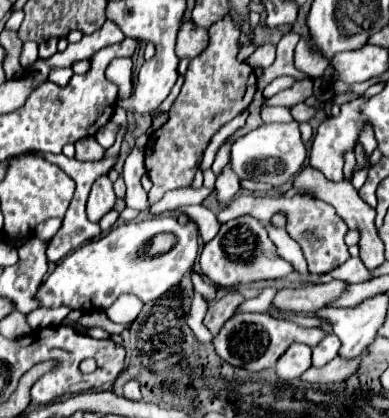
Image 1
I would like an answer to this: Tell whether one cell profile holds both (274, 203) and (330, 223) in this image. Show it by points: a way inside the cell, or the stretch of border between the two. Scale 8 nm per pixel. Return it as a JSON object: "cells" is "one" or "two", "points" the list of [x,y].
{"cells":"one","points":[[303,213]]}

